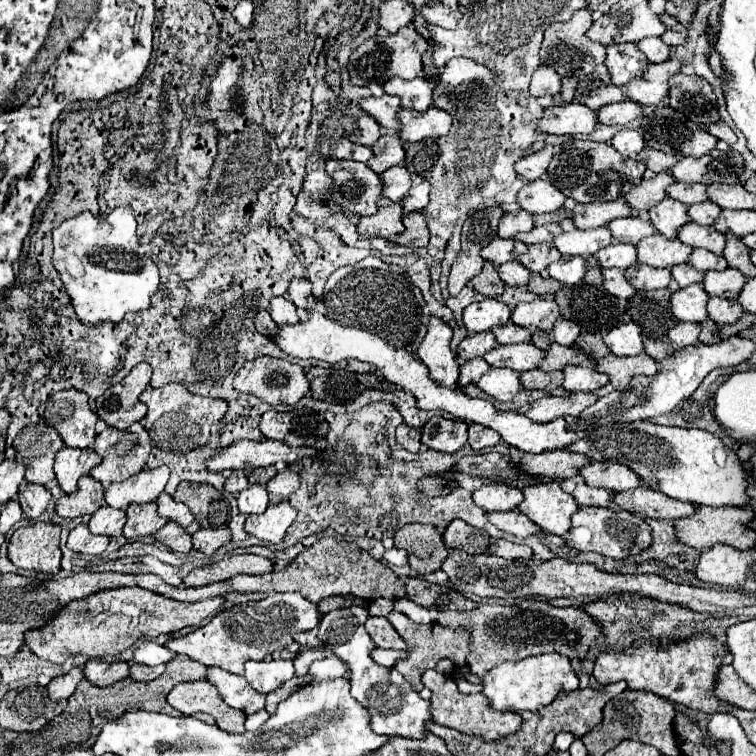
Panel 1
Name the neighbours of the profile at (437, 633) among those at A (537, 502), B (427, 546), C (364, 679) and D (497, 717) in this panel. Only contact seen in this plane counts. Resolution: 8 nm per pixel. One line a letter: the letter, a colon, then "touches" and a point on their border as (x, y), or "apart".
A: apart
B: apart
C: touches (406, 680)
D: touches (423, 674)

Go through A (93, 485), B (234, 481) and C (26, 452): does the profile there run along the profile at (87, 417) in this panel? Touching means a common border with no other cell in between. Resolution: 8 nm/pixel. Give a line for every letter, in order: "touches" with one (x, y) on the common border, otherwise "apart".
A: apart
B: apart
C: touches (55, 430)

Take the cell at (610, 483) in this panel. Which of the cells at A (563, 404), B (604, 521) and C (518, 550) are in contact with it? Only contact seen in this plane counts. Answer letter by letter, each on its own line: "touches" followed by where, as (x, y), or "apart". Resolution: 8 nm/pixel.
A: apart
B: apart
C: apart

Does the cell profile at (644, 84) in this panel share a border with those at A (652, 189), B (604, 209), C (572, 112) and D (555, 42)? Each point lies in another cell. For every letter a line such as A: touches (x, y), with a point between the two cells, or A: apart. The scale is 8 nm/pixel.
A: apart
B: apart
C: apart
D: apart

